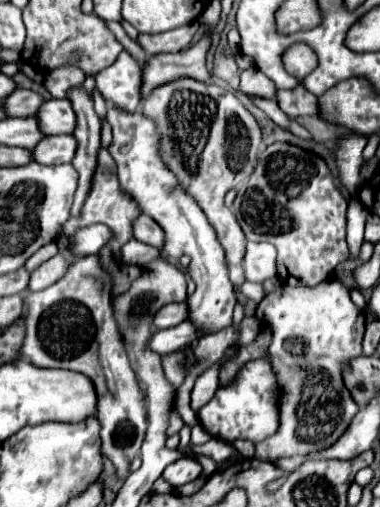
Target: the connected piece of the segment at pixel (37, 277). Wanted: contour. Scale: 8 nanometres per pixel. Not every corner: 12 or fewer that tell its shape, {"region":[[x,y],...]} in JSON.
{"region":[[64,256],[40,264],[30,274],[30,292],[40,292],[68,270]]}

